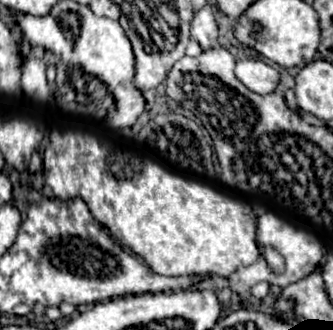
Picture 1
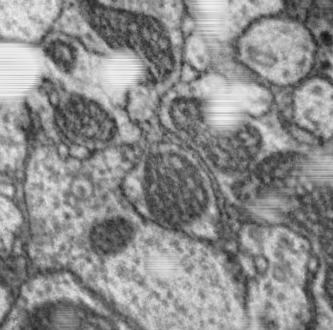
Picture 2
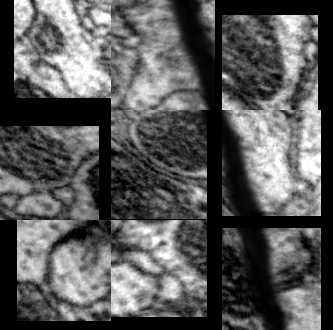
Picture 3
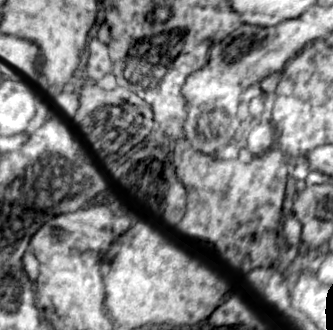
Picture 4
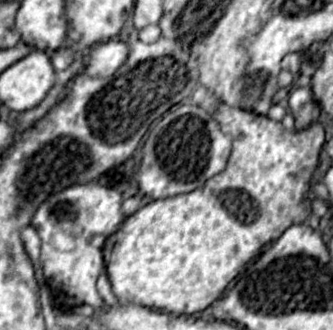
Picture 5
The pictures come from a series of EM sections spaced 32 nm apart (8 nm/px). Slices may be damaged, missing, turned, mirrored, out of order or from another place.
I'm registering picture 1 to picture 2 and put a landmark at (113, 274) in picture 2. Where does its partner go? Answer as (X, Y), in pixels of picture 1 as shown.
(121, 207)

